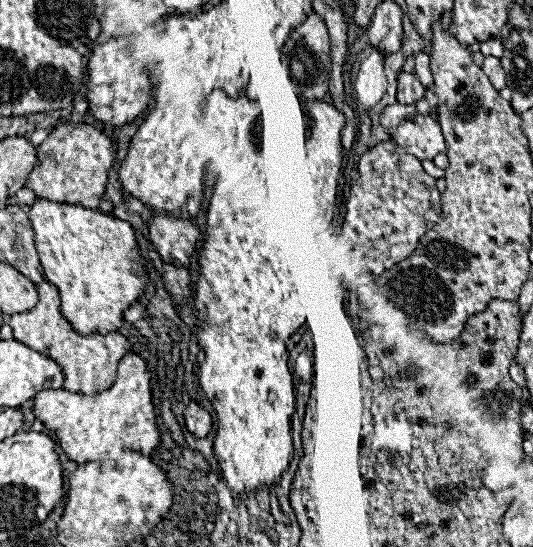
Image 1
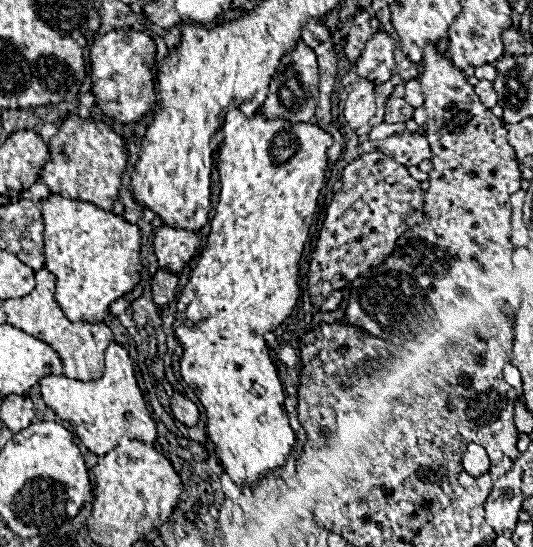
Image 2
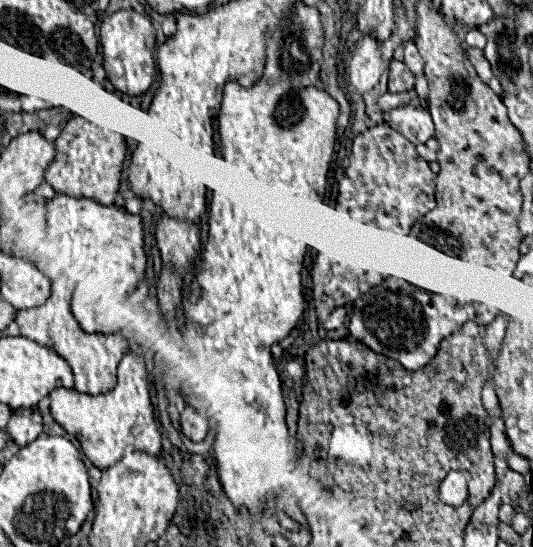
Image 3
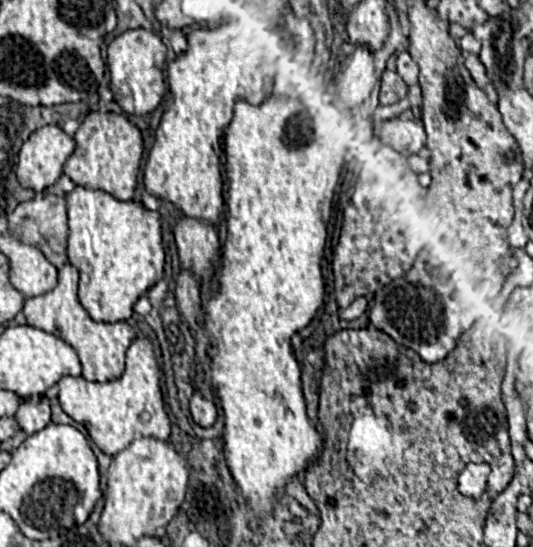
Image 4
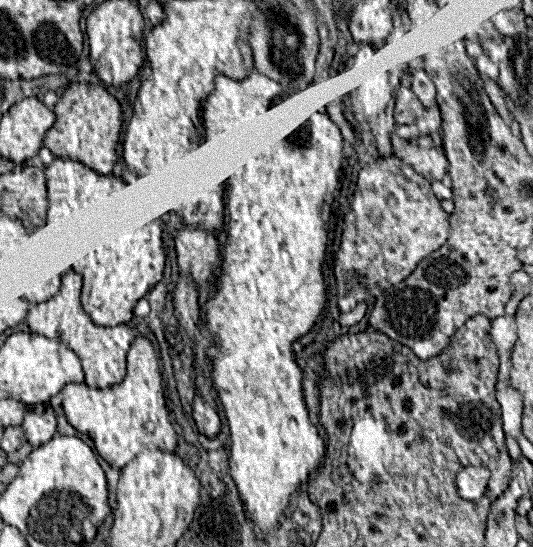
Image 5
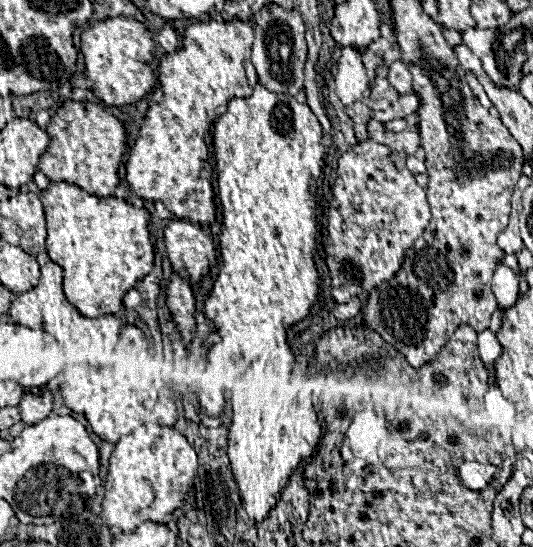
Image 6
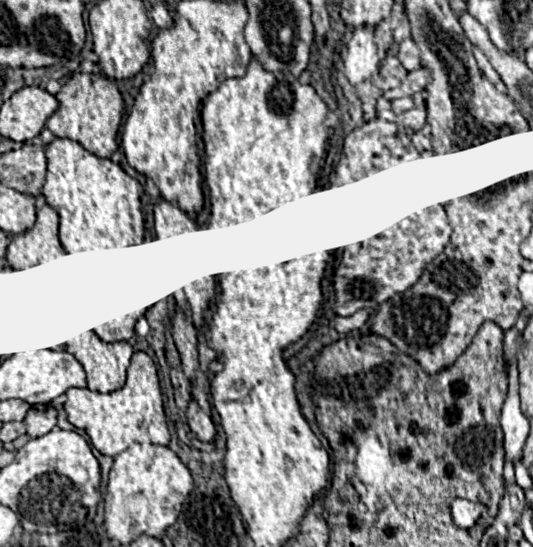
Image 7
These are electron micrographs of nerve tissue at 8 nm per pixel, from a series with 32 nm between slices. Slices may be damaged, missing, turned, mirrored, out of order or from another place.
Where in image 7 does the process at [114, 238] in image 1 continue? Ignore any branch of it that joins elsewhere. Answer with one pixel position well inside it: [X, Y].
[97, 201]

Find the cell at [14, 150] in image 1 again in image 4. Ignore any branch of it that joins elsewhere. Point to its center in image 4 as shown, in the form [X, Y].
[41, 160]

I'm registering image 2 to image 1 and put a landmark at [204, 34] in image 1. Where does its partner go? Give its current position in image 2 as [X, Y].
[218, 46]

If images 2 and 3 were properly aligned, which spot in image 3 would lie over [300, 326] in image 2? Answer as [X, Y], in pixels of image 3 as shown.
[306, 341]

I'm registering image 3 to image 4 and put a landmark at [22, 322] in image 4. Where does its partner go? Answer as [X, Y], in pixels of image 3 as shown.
[15, 332]

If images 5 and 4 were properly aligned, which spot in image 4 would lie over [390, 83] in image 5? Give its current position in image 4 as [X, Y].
[377, 68]

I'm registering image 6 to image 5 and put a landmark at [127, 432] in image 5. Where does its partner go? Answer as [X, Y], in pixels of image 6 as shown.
[125, 411]

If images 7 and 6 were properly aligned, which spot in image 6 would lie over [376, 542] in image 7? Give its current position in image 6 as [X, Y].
[360, 504]

